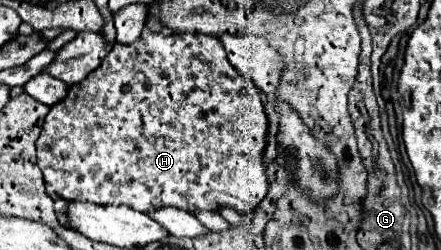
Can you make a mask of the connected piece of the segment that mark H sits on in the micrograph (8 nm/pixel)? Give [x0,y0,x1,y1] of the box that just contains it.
[37,31,267,215]

